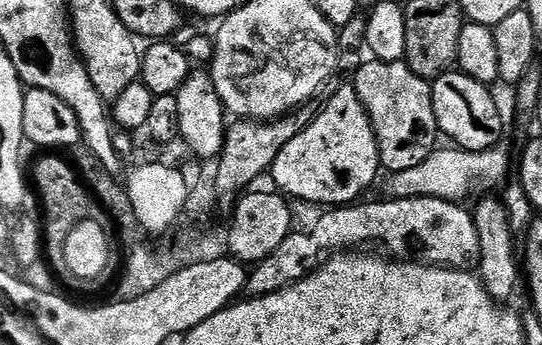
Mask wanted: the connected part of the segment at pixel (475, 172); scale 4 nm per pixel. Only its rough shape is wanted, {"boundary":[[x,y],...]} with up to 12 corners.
{"boundary":[[440,146],[381,181],[391,200],[463,203],[509,179],[512,148]]}

